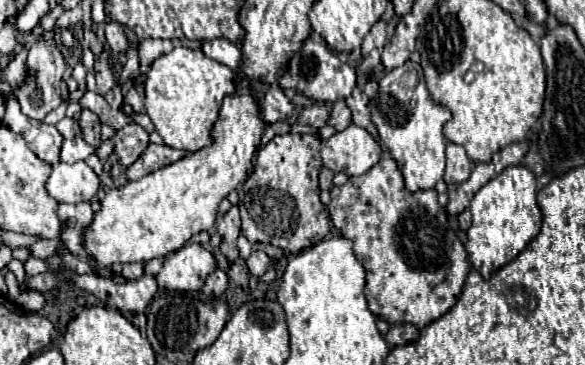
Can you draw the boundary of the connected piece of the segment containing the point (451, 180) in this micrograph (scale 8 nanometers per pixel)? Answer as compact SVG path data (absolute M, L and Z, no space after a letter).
M448 142L446 144L446 172L444 182L446 184L460 184L470 176L472 160L466 156L466 150L458 144Z

